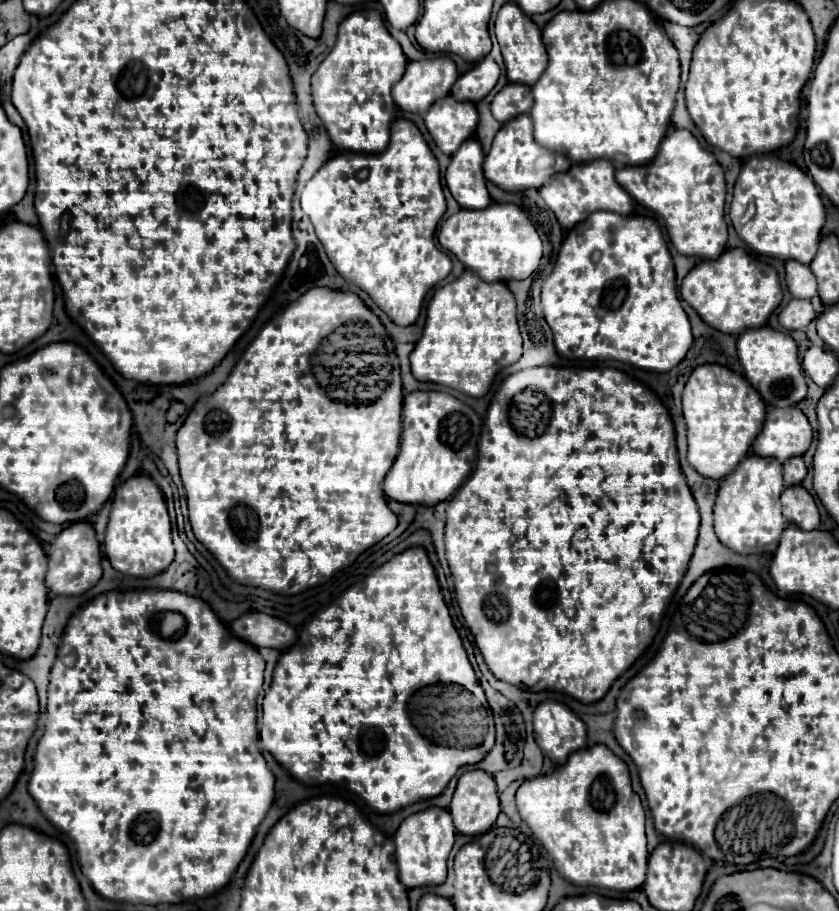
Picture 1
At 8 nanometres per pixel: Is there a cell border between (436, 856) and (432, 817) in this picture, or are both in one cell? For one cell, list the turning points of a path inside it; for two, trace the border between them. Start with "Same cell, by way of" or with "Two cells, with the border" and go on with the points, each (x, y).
Same cell, by way of (432, 841)

